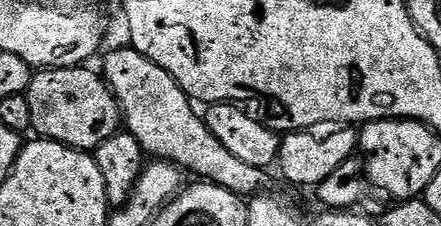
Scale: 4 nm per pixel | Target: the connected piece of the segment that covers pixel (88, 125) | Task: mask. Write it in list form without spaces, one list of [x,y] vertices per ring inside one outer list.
[[[90,67],[35,72],[24,96],[32,111],[32,130],[39,138],[59,141],[73,149],[93,151],[123,128],[122,108],[114,92],[95,70],[94,73]]]

